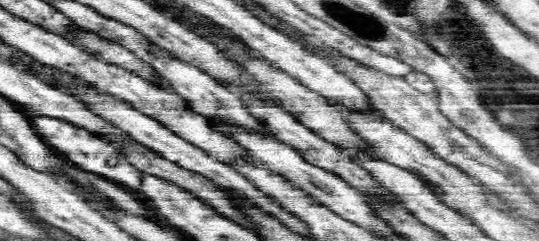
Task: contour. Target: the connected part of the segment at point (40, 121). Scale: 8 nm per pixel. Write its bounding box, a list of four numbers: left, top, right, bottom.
[29,115,147,190]

